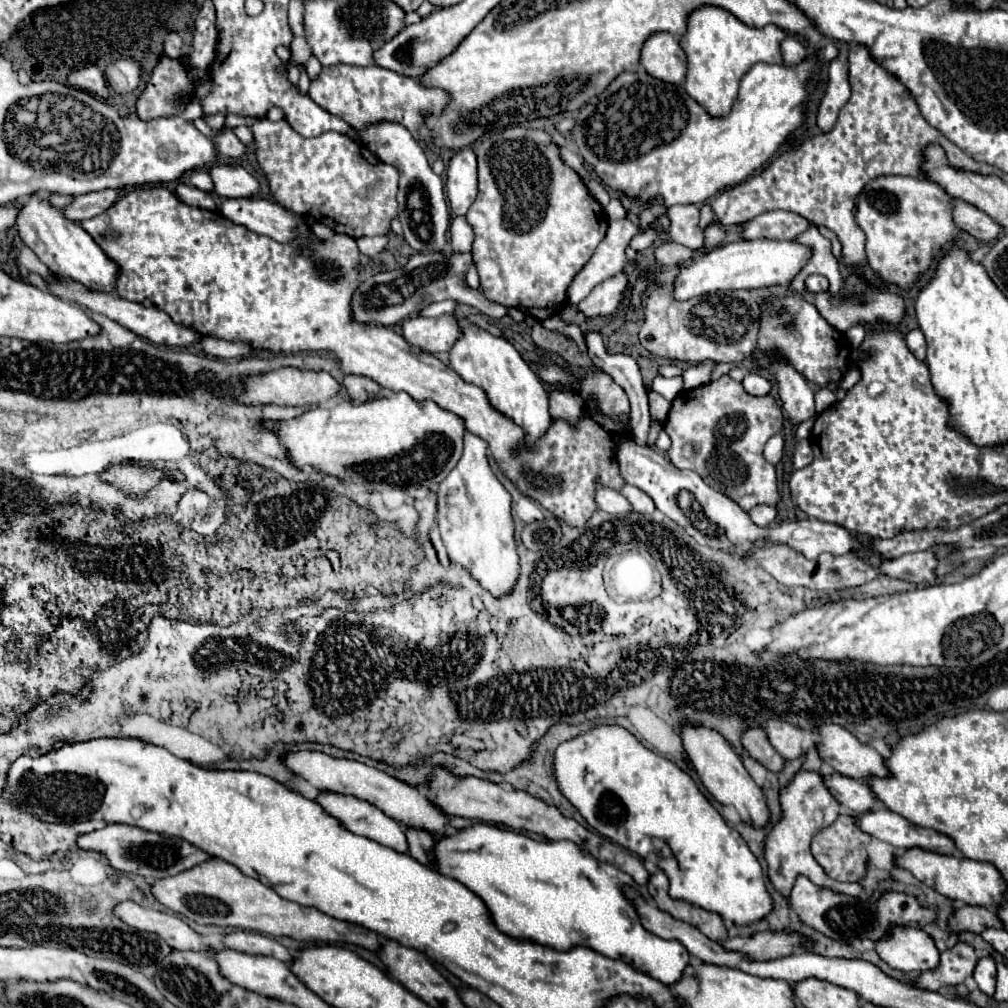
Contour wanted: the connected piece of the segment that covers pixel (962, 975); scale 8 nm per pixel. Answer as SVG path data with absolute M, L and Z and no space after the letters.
M957 943L941 953L941 961L935 969L923 971L913 983L915 987L937 991L941 985L961 985L975 969L977 953L969 943Z

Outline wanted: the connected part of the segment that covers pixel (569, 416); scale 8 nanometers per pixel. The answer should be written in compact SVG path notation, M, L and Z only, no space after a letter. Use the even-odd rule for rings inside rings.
M561 387L549 389L549 413L553 419L567 419L569 423L575 423L583 407L585 401L577 393Z

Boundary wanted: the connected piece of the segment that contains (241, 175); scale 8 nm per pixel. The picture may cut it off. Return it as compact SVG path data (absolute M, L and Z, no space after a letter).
M211 165L209 175L213 179L213 193L225 197L251 197L257 195L259 183L243 167L233 165Z

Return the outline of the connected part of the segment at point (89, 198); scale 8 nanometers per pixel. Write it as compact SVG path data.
M103 189L103 191L93 191L93 193L85 193L73 199L73 205L65 207L63 213L71 219L71 221L85 221L85 219L93 219L97 215L101 215L103 211L107 211L117 199L121 197L119 189Z

